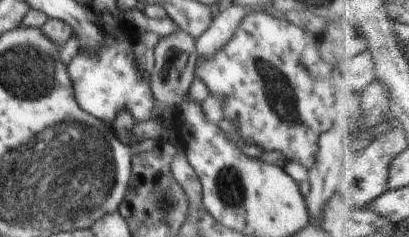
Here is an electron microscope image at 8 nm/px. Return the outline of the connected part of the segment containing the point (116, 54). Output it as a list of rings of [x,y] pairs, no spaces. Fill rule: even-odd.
[[[121,27],[115,32],[115,36],[106,34],[101,48],[95,54],[78,50],[77,56],[67,65],[77,104],[87,114],[93,114],[107,124],[113,124],[119,110],[129,112],[137,122],[145,122],[152,118],[151,114],[155,108],[150,78],[137,68],[133,58],[133,43],[129,42],[125,29]]]

